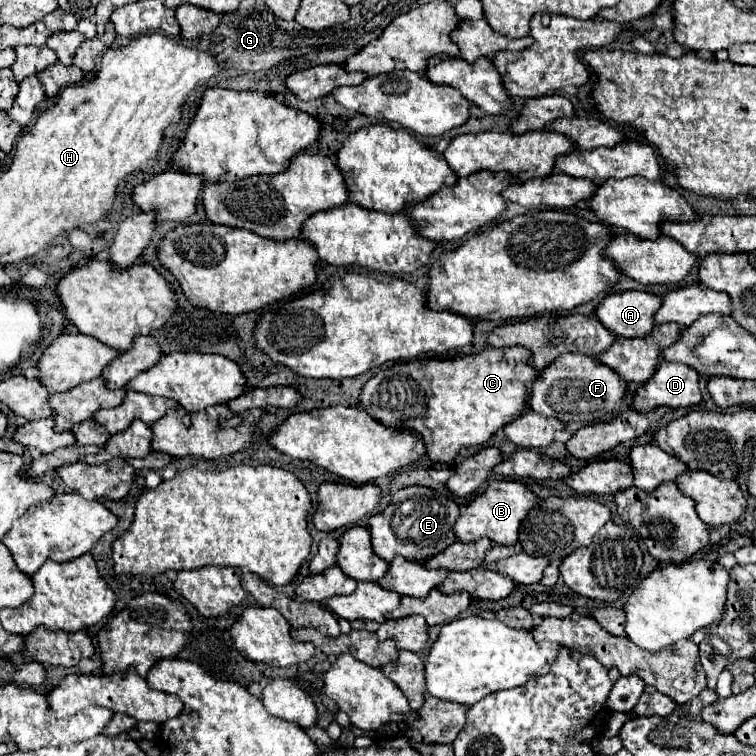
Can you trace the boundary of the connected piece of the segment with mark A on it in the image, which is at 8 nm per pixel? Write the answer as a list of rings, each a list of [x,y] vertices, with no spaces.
[[[614,292],[596,308],[600,322],[622,338],[644,338],[652,334],[654,314],[660,310],[662,296],[650,292]]]

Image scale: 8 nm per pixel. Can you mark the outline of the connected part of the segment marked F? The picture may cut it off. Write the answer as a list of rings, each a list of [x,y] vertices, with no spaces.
[[[568,352],[558,356],[534,382],[532,398],[528,406],[542,416],[554,416],[562,422],[582,422],[594,424],[610,420],[610,412],[616,416],[622,410],[626,396],[626,380],[620,380],[616,372],[612,372],[606,364],[600,364],[592,356],[584,356],[580,352]]]

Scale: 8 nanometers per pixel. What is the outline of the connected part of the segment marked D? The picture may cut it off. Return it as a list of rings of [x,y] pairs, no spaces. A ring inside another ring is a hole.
[[[662,362],[656,374],[634,396],[634,410],[650,412],[658,406],[688,408],[702,402],[698,372],[686,364]]]

